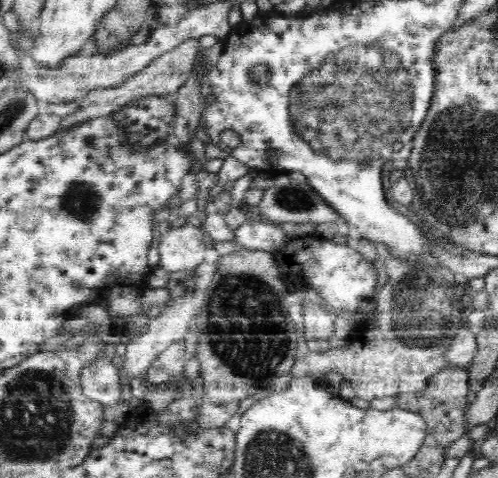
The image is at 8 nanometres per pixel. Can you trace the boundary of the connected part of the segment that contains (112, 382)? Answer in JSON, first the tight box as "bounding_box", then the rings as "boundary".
{"bounding_box":[80,353,122,406],"boundary":[[[106,353],[81,370],[80,380],[86,397],[102,402],[102,406],[113,406],[122,401],[118,369]]]}

